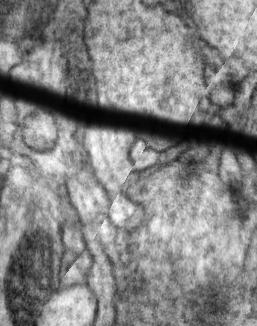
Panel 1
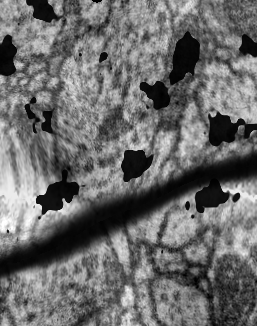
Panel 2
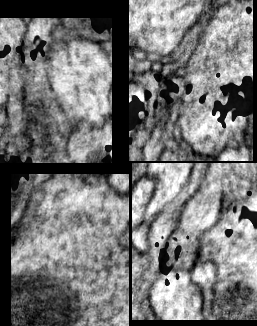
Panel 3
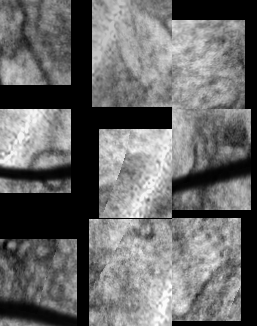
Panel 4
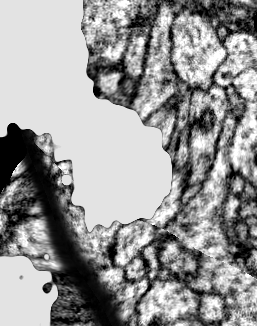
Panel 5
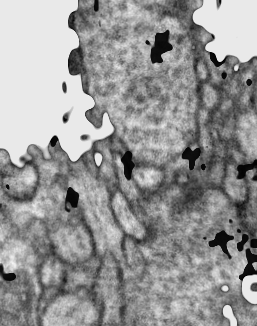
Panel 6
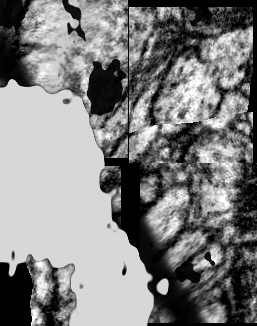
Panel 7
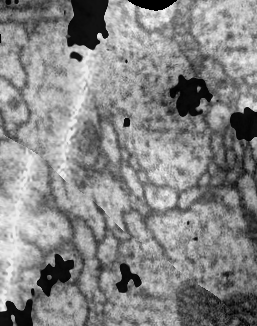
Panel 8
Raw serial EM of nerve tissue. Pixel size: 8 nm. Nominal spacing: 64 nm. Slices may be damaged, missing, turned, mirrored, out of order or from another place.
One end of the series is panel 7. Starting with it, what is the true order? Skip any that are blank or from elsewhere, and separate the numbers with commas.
7, 2, 6, 1, 8, 3, 4, 5

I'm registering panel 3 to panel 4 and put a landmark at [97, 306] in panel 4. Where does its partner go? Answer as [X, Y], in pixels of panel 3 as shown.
[201, 70]

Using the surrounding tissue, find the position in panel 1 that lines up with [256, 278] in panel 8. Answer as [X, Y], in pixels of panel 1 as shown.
[237, 242]

